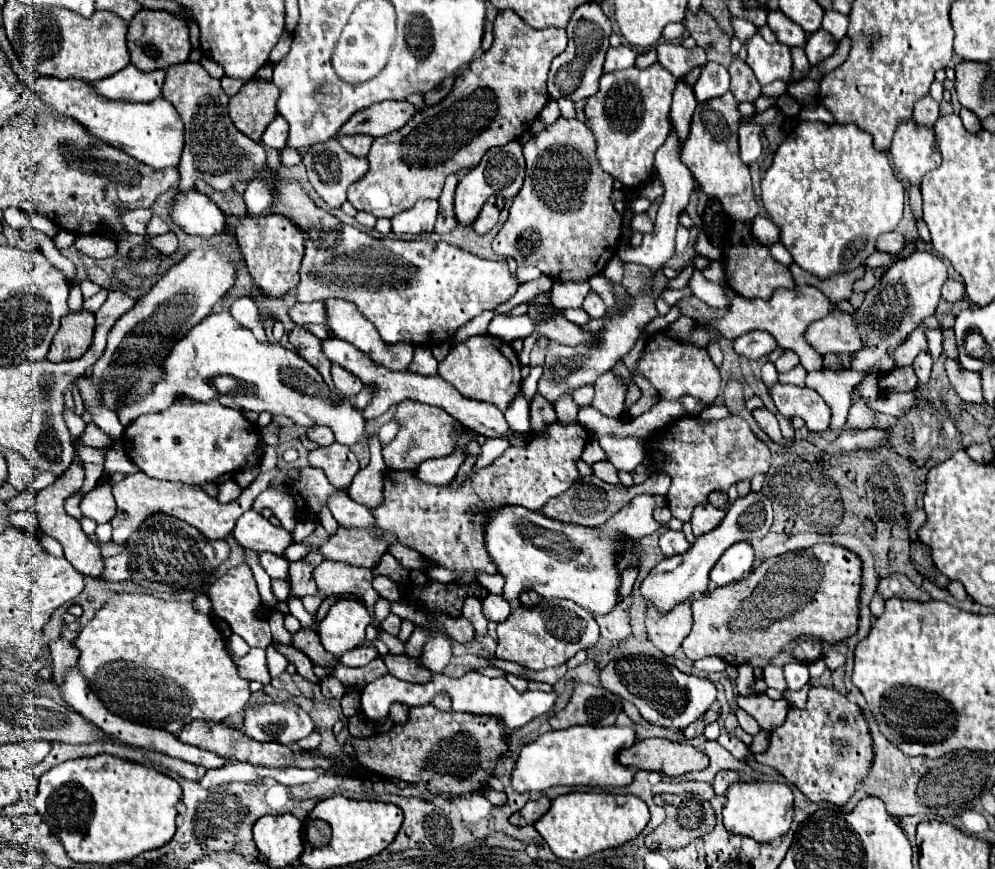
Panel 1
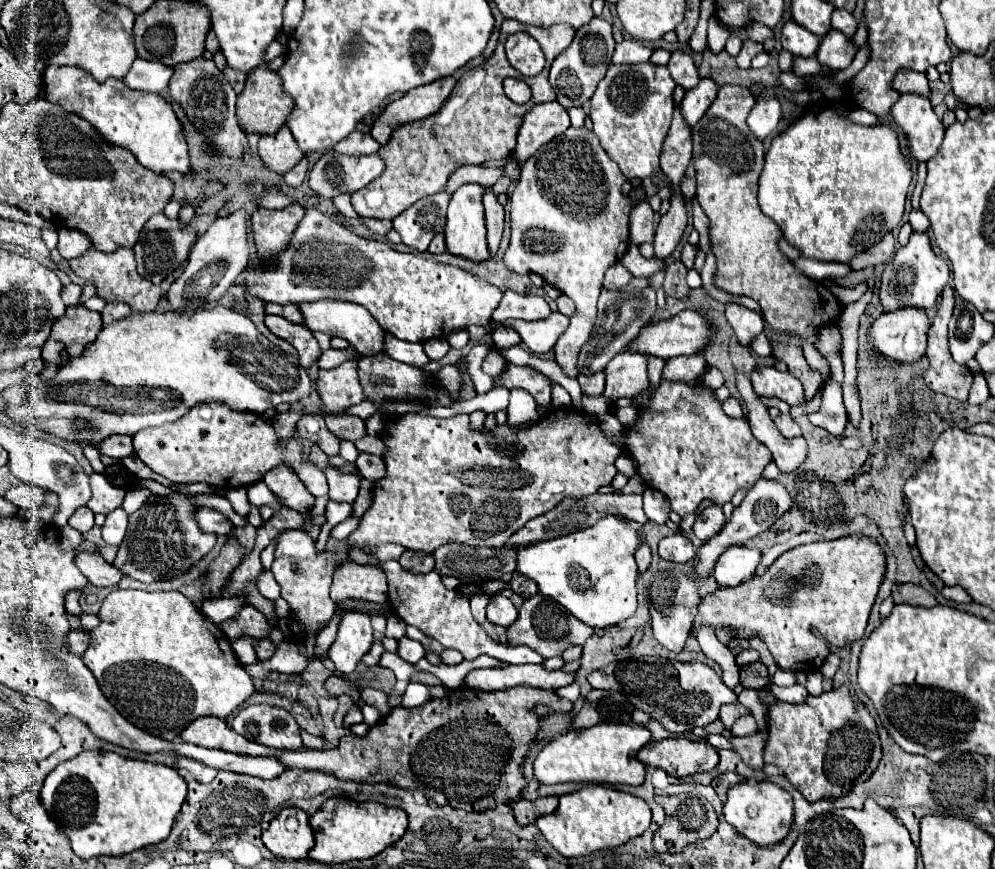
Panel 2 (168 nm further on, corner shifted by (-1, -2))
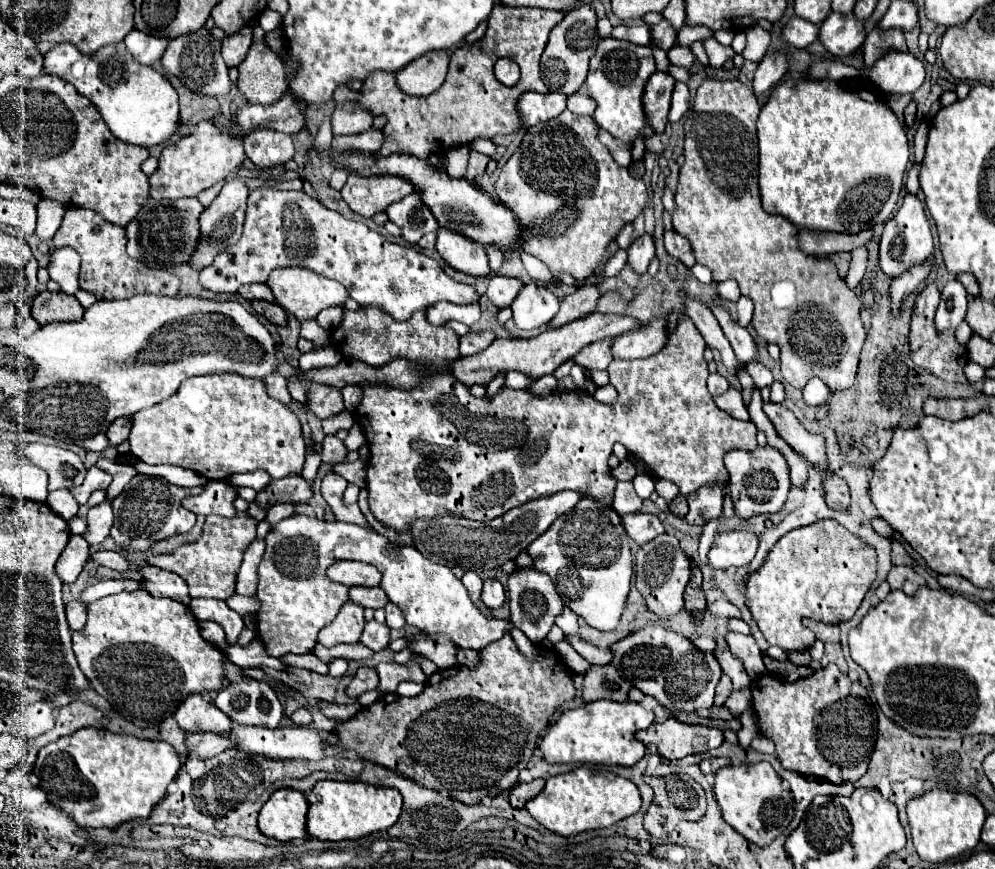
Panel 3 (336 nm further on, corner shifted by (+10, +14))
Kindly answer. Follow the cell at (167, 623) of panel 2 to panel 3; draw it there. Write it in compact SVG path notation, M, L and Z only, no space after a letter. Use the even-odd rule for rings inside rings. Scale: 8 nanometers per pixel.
M143 582L133 592L119 592L93 602L89 608L87 624L83 630L73 632L73 652L83 674L89 678L93 690L103 696L123 718L139 728L151 728L173 716L171 708L177 708L181 700L191 693L219 692L227 680L225 652L215 648L201 636L201 628L189 606L171 600L151 596Z

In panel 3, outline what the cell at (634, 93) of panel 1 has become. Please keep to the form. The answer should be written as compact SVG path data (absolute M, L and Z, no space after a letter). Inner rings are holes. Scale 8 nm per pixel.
M605 38L599 42L597 52L591 60L591 68L587 74L587 90L589 96L595 100L595 122L607 130L613 138L617 138L621 144L631 148L637 138L647 140L653 136L653 128L647 120L645 106L643 106L643 92L649 76L657 70L653 52L649 46L635 46L629 42Z

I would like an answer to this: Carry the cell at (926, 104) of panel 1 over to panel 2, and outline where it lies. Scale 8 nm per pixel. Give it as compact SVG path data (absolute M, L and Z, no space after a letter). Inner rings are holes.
M912 70L896 72L896 80L892 80L892 86L900 94L914 92L914 94L920 94L920 96L930 98L930 88L928 88L926 74L918 74L918 72L912 72Z

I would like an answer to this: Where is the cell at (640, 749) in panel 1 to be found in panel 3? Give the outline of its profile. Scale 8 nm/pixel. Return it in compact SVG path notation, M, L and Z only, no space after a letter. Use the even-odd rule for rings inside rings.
M675 718L665 722L655 722L647 730L635 734L645 746L653 744L663 758L679 760L689 754L701 754L717 748L723 742L723 732L717 728L685 724Z

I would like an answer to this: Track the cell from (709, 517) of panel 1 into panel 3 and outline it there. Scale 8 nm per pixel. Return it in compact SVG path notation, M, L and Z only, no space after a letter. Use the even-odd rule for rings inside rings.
M699 488L691 494L687 494L689 512L685 520L689 524L703 526L707 520L721 514L723 508L723 490L721 488Z

